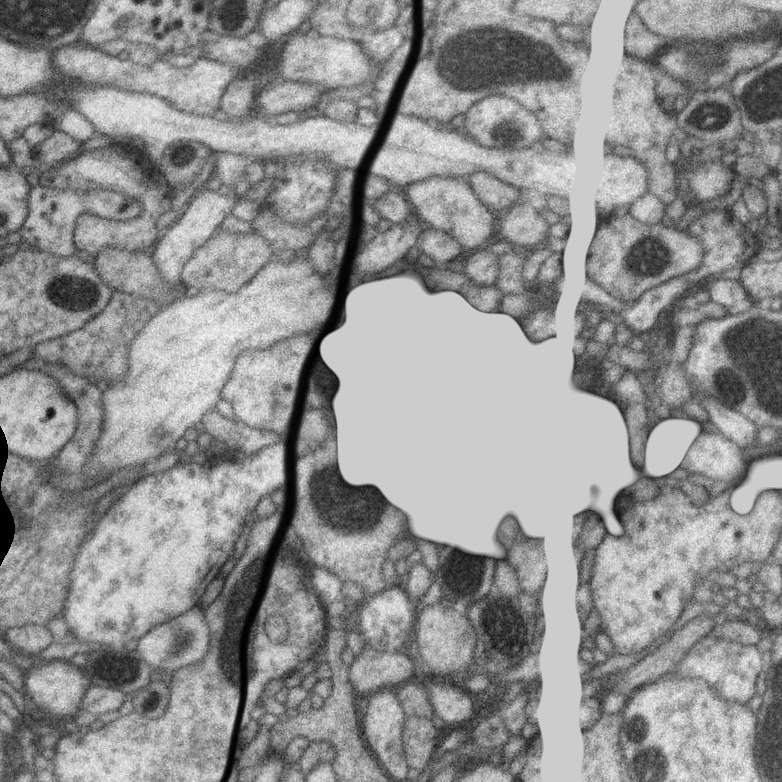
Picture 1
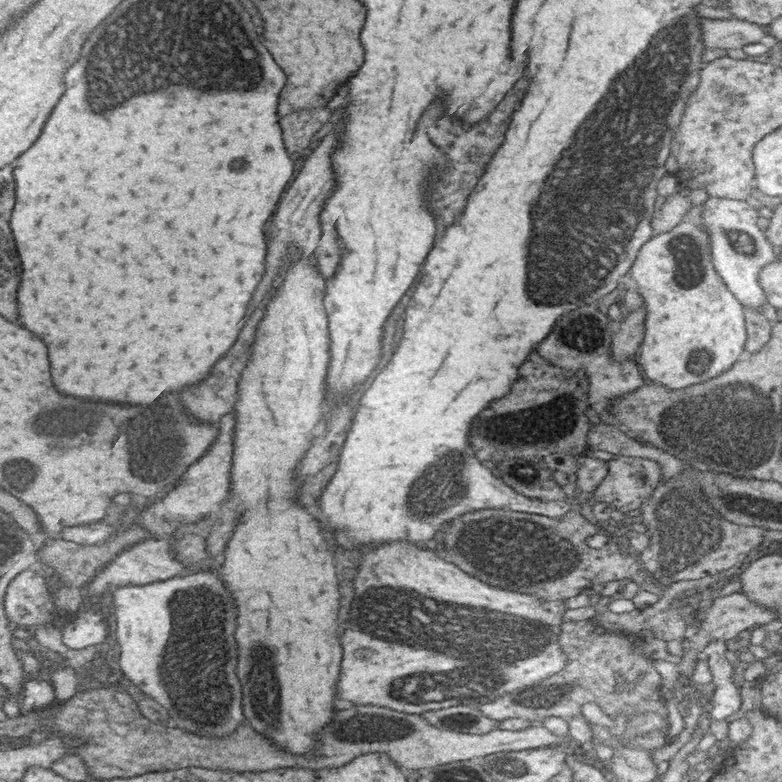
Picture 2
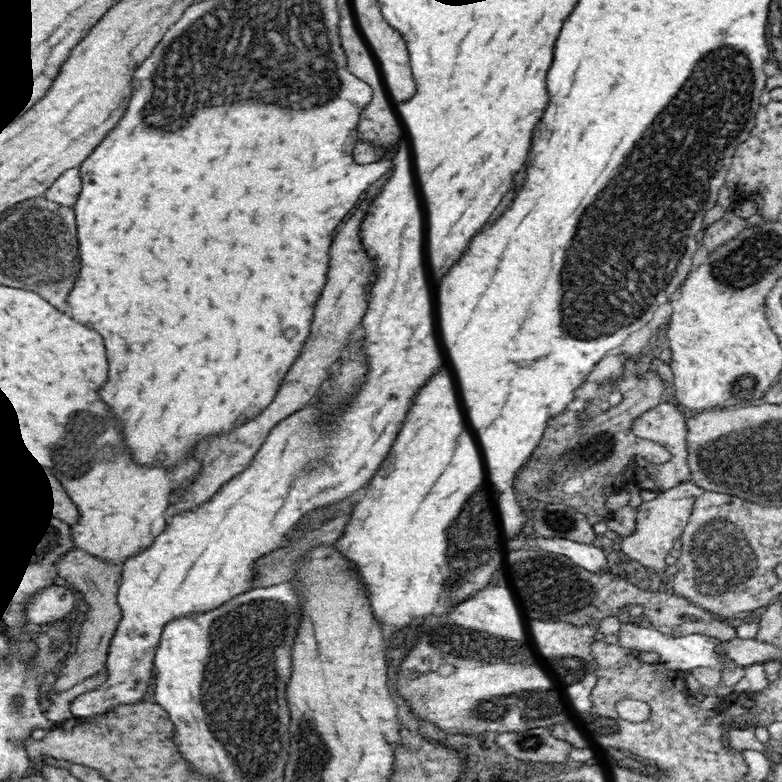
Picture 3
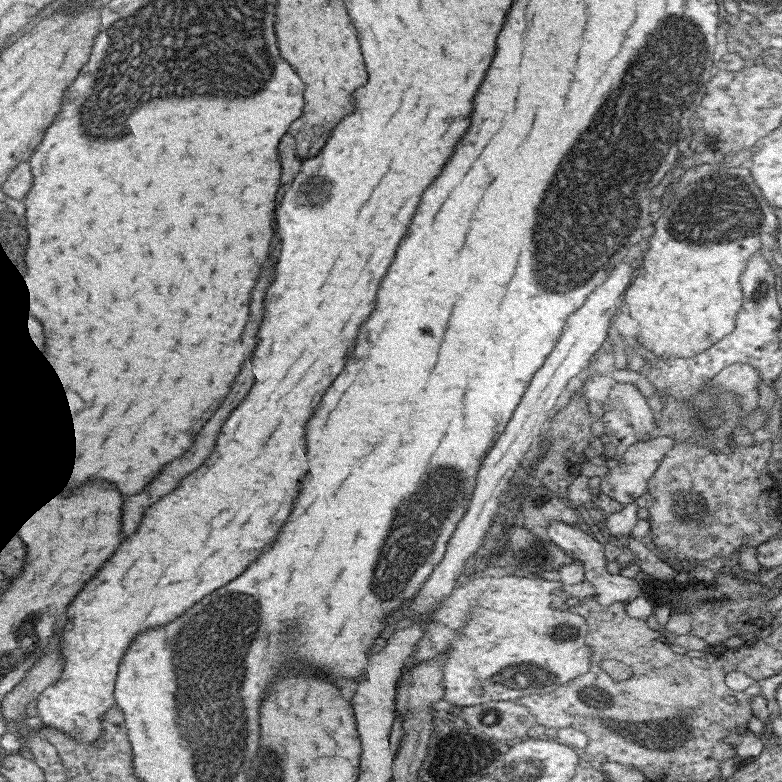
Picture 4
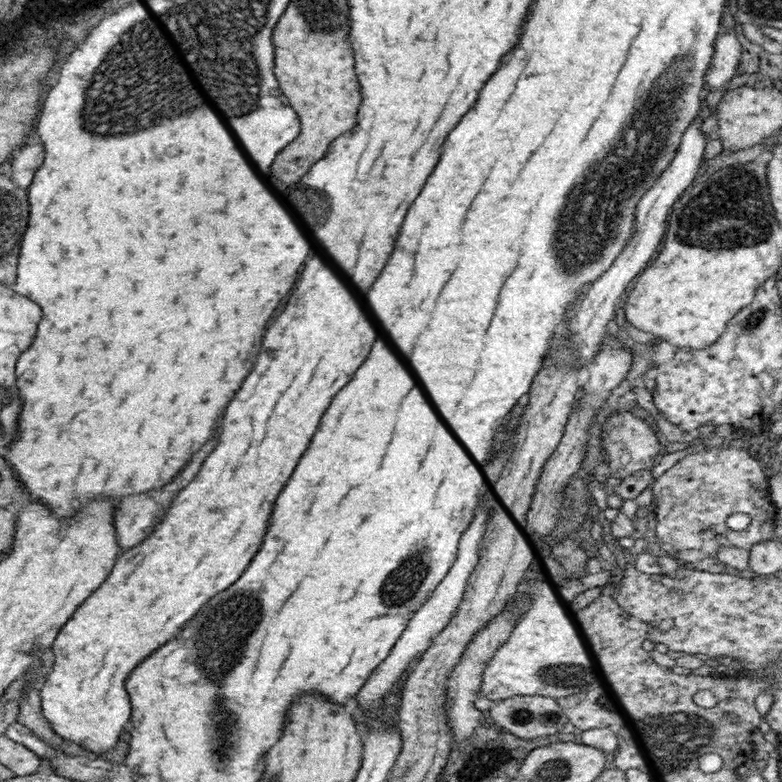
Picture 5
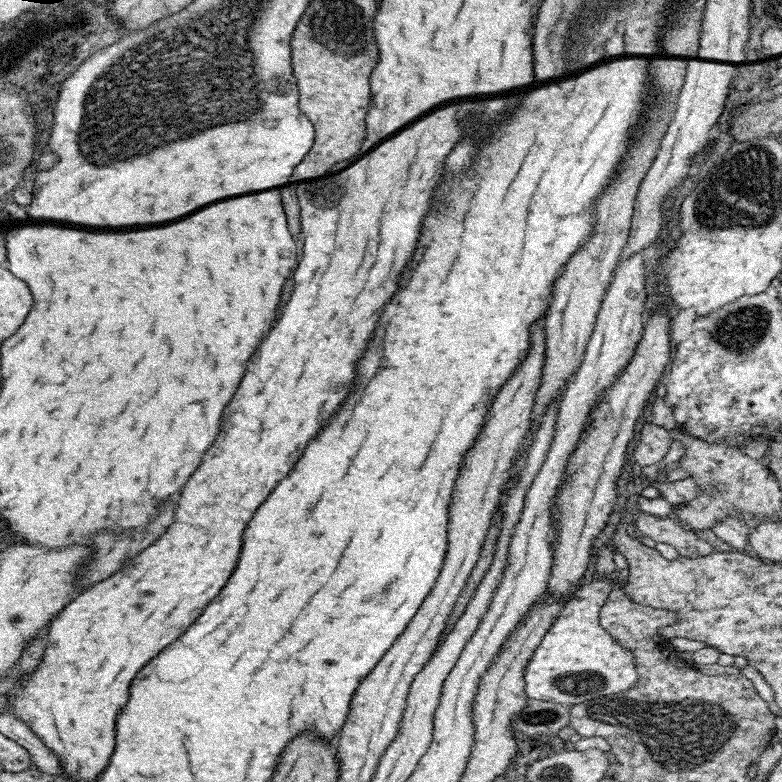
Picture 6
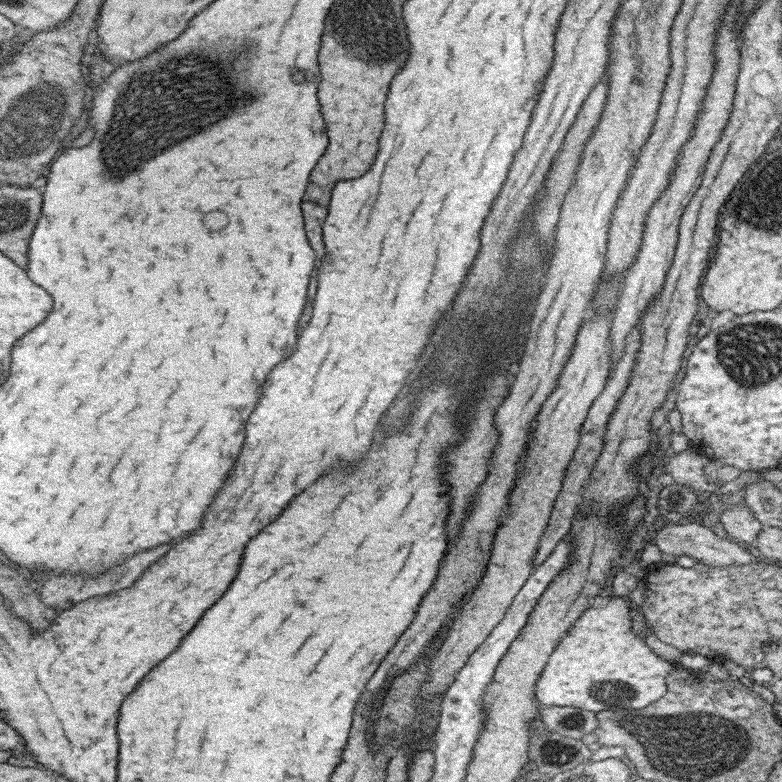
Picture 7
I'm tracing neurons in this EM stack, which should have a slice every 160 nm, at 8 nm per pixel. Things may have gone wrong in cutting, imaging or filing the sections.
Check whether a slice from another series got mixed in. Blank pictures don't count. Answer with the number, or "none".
1

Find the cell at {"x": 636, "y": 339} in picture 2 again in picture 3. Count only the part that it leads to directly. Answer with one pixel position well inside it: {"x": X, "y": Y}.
{"x": 578, "y": 441}

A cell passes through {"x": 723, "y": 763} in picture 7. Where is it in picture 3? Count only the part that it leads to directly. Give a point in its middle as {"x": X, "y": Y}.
{"x": 674, "y": 756}

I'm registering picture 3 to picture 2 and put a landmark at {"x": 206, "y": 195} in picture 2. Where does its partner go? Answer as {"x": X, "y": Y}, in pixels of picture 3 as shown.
{"x": 273, "y": 200}

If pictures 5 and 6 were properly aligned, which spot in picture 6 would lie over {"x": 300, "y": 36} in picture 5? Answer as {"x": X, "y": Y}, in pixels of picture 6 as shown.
{"x": 311, "y": 38}

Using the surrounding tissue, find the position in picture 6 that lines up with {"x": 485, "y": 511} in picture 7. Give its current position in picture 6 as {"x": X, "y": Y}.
{"x": 473, "y": 503}

